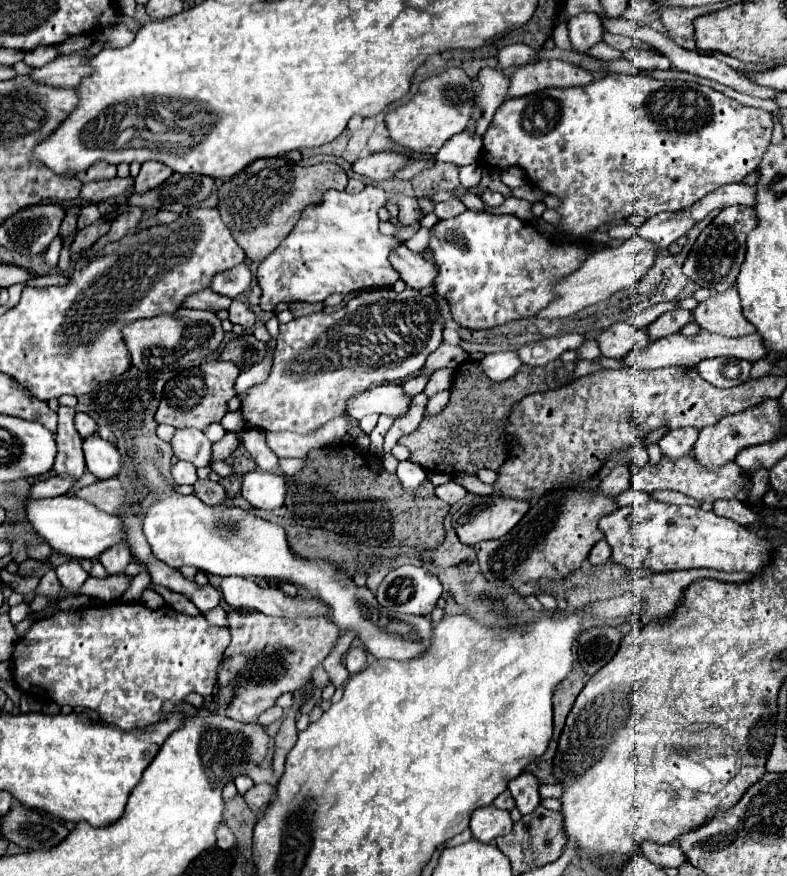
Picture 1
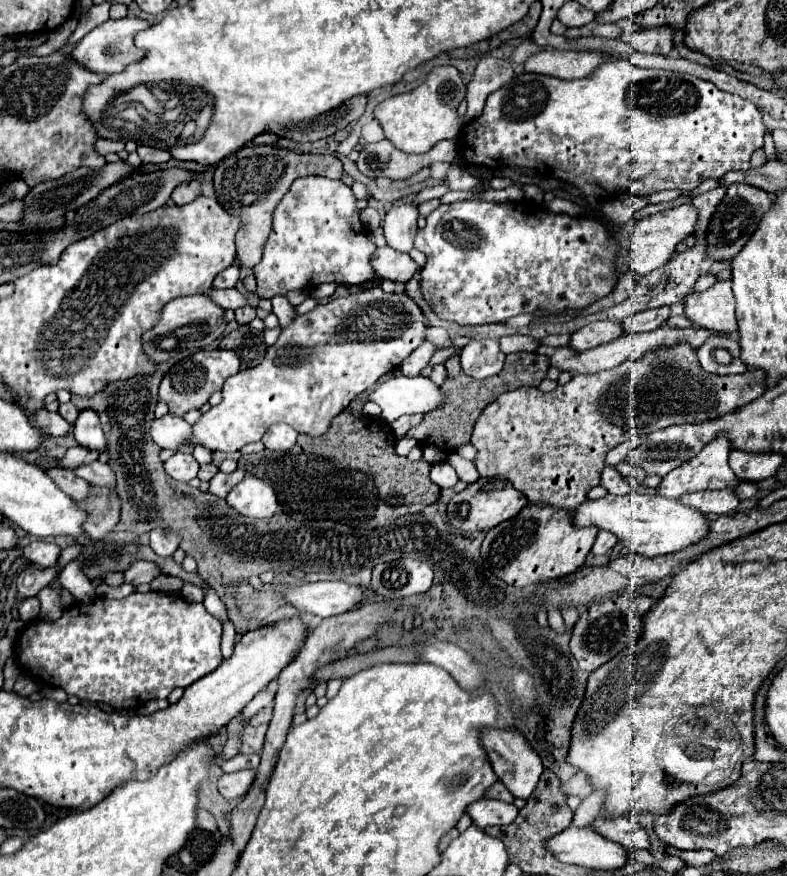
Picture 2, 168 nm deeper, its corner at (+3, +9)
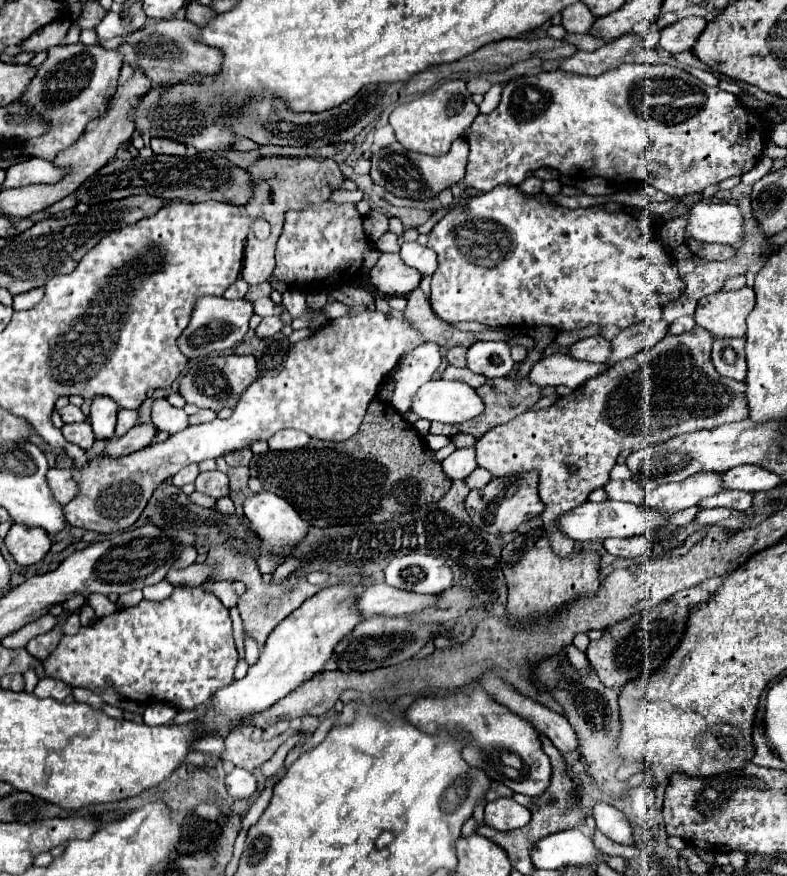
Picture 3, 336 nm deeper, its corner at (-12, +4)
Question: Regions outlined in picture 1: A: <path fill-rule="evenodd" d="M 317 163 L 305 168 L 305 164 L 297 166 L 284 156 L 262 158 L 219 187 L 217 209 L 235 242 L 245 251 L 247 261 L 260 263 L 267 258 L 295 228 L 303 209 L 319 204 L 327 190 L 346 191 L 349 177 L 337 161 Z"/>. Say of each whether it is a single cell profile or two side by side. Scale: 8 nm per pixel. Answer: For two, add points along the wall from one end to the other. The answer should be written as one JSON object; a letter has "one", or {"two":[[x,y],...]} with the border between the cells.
{"A":"one"}

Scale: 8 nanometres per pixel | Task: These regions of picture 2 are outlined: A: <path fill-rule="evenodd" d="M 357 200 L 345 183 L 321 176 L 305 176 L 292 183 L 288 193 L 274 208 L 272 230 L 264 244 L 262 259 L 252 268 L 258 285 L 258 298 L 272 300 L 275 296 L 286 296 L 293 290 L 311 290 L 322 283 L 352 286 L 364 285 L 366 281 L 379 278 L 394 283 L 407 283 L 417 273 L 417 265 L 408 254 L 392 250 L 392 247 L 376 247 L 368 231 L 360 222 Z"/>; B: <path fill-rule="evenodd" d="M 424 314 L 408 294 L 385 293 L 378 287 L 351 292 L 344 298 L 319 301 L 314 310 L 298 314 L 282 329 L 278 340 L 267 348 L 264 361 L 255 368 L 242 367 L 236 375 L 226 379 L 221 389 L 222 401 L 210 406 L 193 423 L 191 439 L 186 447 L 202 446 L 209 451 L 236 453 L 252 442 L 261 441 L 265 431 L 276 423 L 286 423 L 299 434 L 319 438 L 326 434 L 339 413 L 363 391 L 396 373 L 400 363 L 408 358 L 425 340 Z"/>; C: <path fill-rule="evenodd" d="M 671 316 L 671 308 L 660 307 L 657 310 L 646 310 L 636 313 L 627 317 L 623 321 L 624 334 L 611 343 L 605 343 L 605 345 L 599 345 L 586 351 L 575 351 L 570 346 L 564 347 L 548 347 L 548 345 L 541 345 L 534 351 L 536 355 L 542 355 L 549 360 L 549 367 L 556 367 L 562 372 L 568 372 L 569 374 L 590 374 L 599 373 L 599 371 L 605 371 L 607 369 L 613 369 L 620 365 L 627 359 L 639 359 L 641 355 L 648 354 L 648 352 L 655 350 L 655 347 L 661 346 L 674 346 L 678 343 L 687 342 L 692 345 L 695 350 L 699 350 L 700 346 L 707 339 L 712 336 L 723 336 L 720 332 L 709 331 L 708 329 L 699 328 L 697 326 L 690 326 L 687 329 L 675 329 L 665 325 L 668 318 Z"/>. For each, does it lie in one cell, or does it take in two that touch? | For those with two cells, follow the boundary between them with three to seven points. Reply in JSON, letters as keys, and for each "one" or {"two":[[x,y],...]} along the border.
{"A":{"two":[[377,248],[371,253],[369,261],[375,276]]},"B":"one","C":{"two":[[664,324],[648,332],[624,334]]}}

